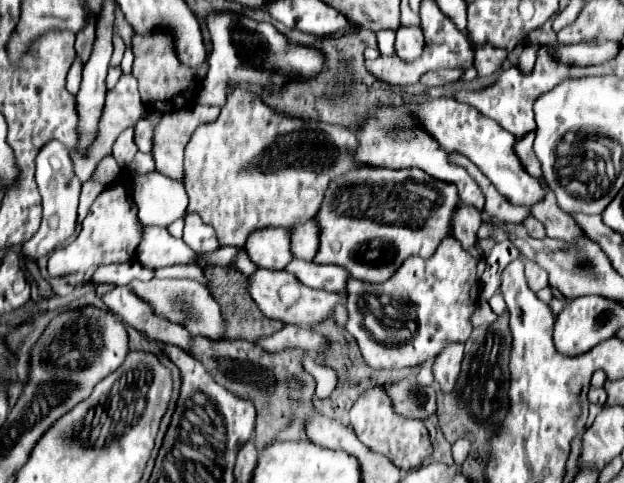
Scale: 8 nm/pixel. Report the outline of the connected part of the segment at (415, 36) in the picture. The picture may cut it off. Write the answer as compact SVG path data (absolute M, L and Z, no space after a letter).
M408 26L396 30L396 54L406 60L414 62L422 56L424 50L424 36L420 26Z

